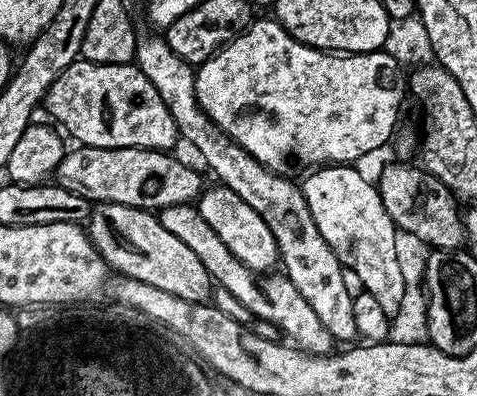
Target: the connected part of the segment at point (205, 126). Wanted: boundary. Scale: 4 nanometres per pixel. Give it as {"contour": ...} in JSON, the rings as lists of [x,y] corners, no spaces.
{"contour":[[[153,35],[157,36],[138,39],[135,63],[139,70],[143,70],[143,74],[147,74],[147,82],[159,90],[159,98],[163,98],[167,110],[171,110],[171,118],[175,118],[180,139],[186,140],[205,159],[206,166],[218,176],[216,179],[222,185],[239,194],[267,222],[271,234],[275,234],[278,259],[284,275],[310,303],[311,310],[318,315],[319,322],[326,327],[334,341],[346,344],[356,341],[354,295],[352,291],[349,292],[346,271],[319,234],[319,226],[315,226],[315,218],[311,218],[311,210],[307,210],[307,198],[303,198],[300,183],[288,175],[267,170],[267,166],[251,158],[247,150],[243,150],[226,132],[219,130],[219,126],[210,122],[195,94],[197,74],[194,65],[179,58],[165,41],[164,35]]]}

